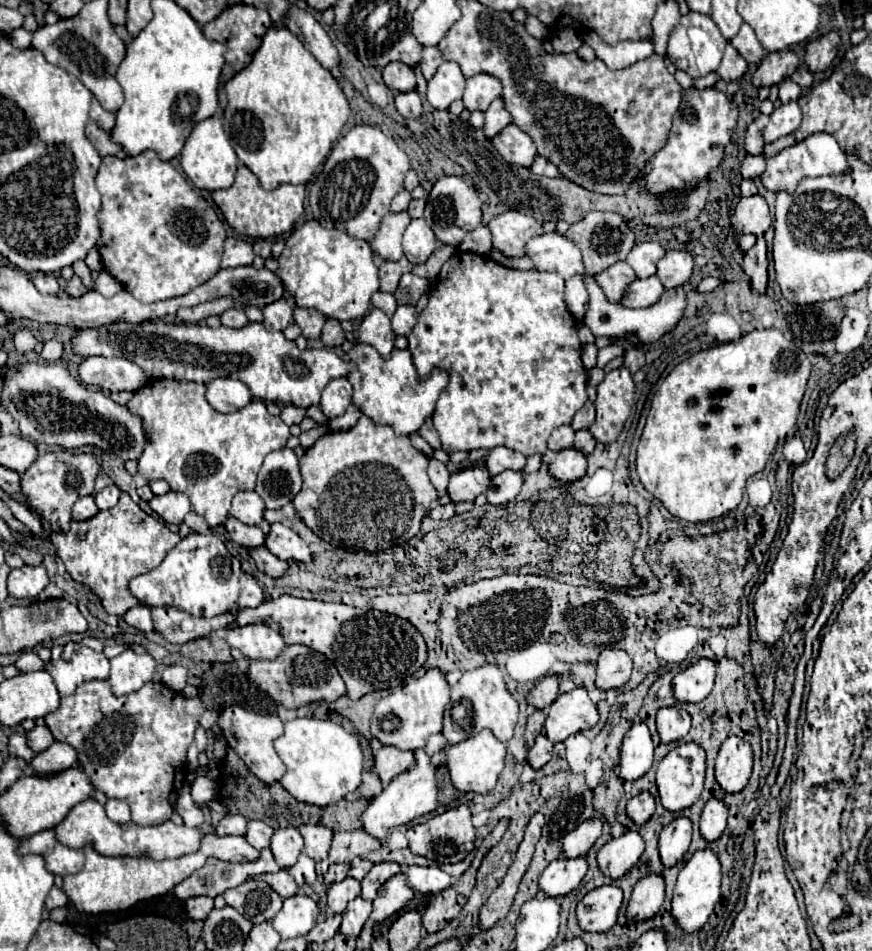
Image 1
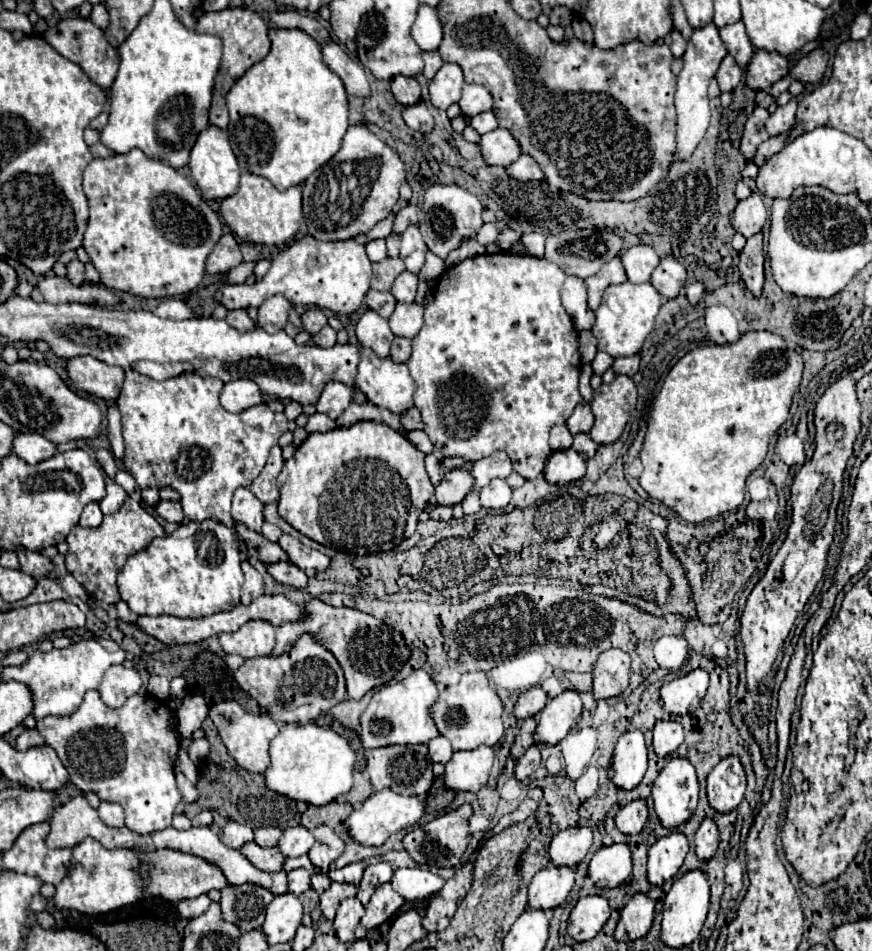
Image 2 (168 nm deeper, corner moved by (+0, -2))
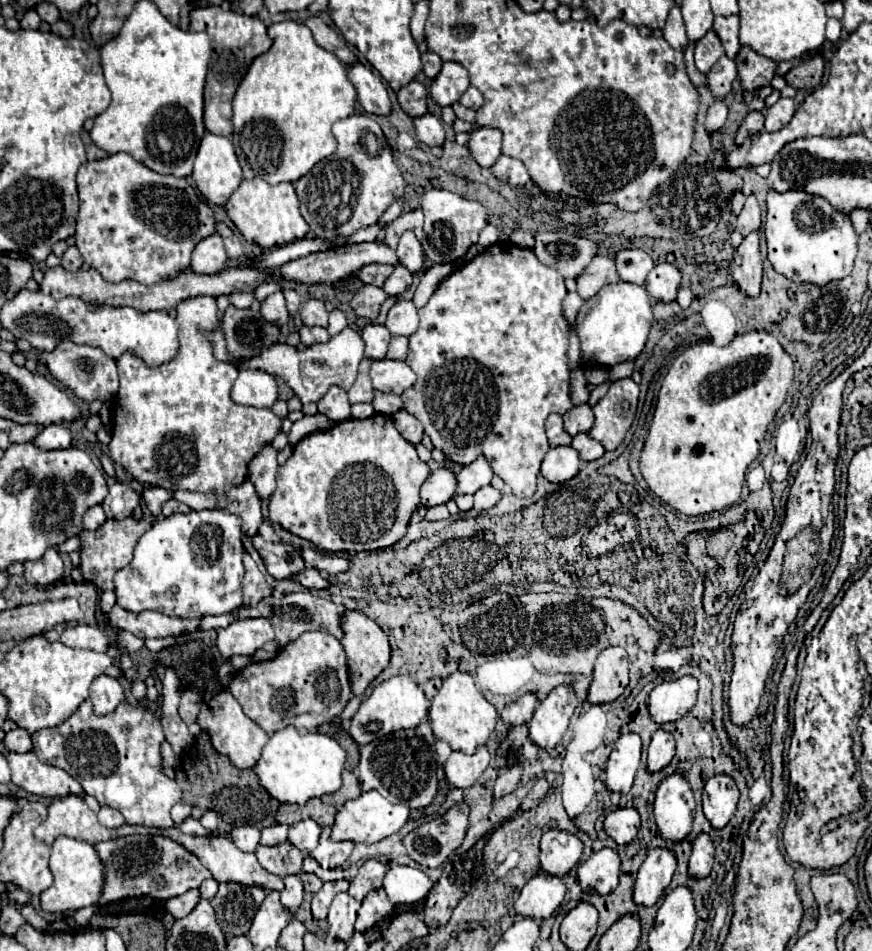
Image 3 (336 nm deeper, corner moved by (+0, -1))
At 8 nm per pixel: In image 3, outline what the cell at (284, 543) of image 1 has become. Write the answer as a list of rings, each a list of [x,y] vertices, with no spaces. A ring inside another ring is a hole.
[[[302,549],[302,559],[306,563],[306,567],[314,567],[318,571],[326,571],[330,575],[344,571],[346,569],[346,561],[336,557],[334,553],[326,553],[320,549]]]

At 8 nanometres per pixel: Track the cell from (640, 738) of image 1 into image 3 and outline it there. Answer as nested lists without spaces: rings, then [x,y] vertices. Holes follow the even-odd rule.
[[[624,733],[614,743],[614,751],[606,763],[606,785],[610,791],[628,793],[640,767],[642,741],[636,733]]]

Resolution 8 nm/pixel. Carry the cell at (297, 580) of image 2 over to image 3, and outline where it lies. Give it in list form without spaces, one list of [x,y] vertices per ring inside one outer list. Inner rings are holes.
[[[304,569],[292,577],[292,581],[300,583],[306,589],[326,589],[330,583],[320,577],[318,569]]]

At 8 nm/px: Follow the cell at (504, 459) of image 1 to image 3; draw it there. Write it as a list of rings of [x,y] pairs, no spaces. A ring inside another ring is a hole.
[[[478,457],[474,463],[464,465],[456,477],[458,477],[456,493],[476,493],[480,487],[490,485],[494,477],[492,461],[486,457]]]

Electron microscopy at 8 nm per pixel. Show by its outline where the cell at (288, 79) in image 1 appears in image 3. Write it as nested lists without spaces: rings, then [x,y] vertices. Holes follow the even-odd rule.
[[[284,21],[284,23],[274,23],[274,25],[270,25],[268,27],[268,37],[272,39],[272,47],[264,53],[264,55],[260,55],[260,57],[256,57],[254,59],[254,63],[250,65],[250,69],[248,69],[248,73],[244,75],[244,79],[240,81],[240,85],[238,85],[238,89],[236,89],[236,95],[234,95],[234,101],[232,101],[232,105],[234,105],[234,133],[232,133],[232,143],[234,143],[234,147],[236,147],[236,157],[240,159],[240,165],[242,165],[242,171],[244,171],[244,177],[246,179],[250,179],[250,177],[262,177],[266,183],[270,183],[270,185],[278,185],[278,183],[284,183],[284,181],[290,181],[290,183],[296,183],[302,175],[306,175],[320,159],[326,159],[326,157],[330,157],[334,151],[336,151],[336,137],[332,135],[332,125],[336,123],[336,121],[340,121],[340,119],[346,119],[346,117],[350,117],[350,115],[354,115],[354,103],[356,103],[356,89],[354,89],[354,85],[350,83],[350,79],[346,77],[346,67],[344,67],[344,63],[334,55],[334,53],[330,53],[330,51],[326,51],[326,49],[322,49],[316,41],[314,41],[314,37],[312,37],[312,31],[304,25],[304,23],[296,23],[296,21]]]

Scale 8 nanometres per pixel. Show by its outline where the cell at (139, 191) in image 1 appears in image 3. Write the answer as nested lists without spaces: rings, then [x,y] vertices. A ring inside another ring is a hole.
[[[130,153],[108,155],[106,159],[86,161],[78,169],[78,195],[80,211],[76,219],[76,247],[84,257],[84,263],[96,269],[104,281],[120,283],[124,279],[138,281],[142,285],[156,285],[166,279],[178,277],[190,269],[194,247],[216,233],[216,217],[206,201],[202,201],[186,179],[174,175],[160,175],[136,161]]]

